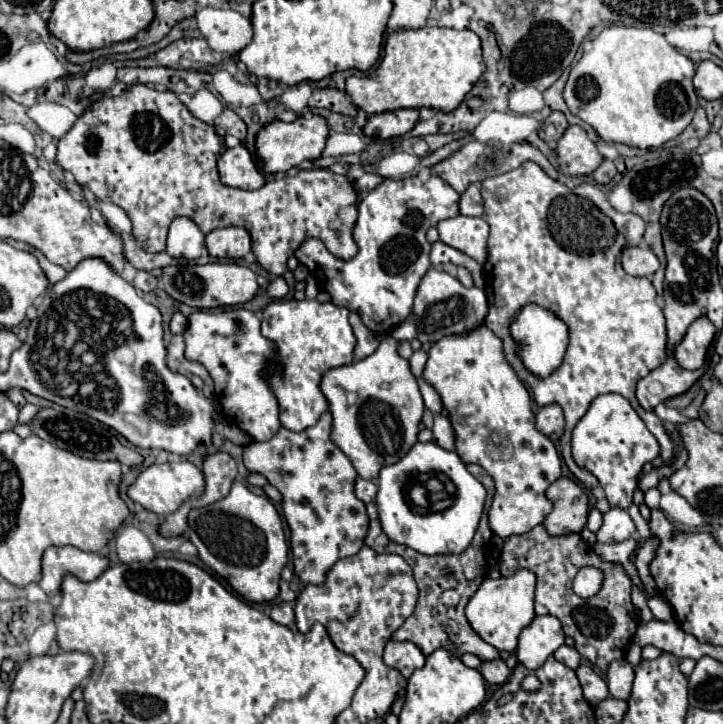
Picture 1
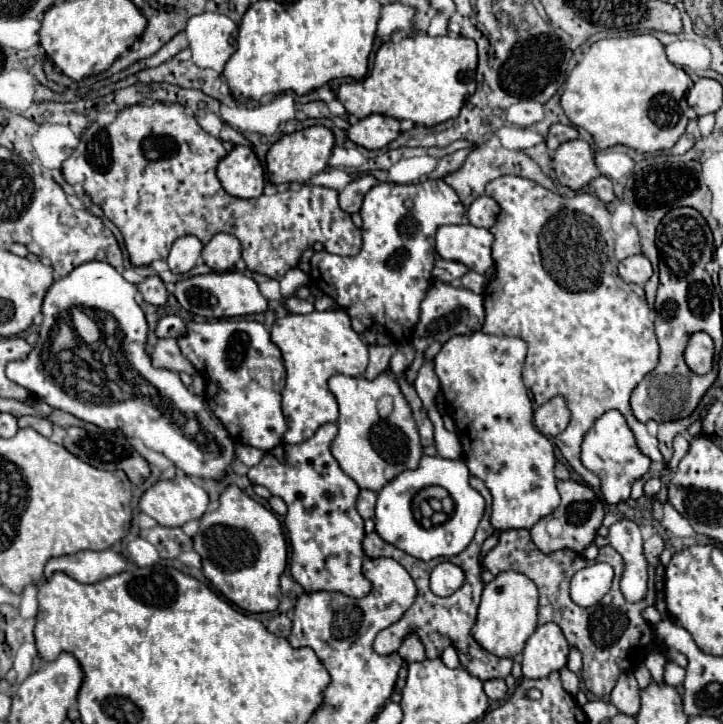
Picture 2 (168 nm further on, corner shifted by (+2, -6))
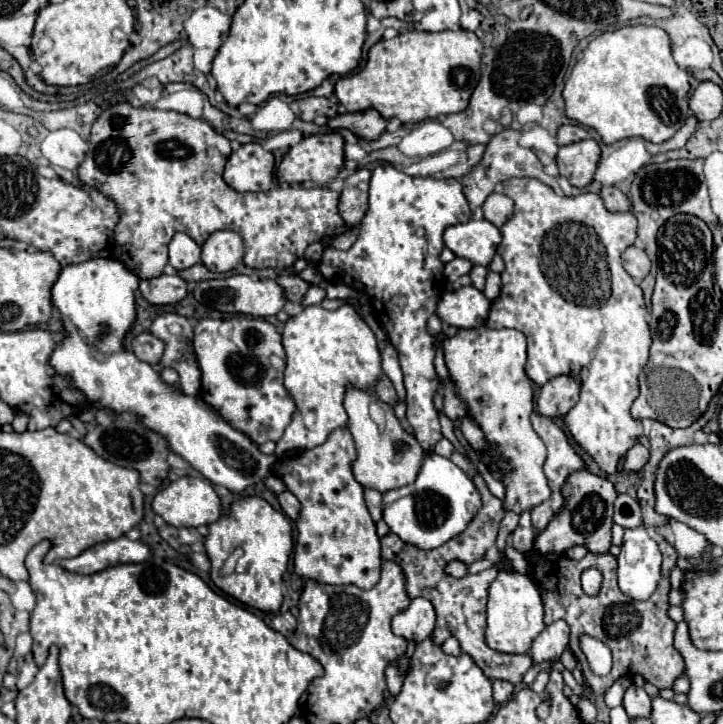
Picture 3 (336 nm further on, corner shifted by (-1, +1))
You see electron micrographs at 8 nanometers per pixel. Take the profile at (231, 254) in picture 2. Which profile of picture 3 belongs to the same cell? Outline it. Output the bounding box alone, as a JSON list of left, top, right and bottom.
[202,231,244,273]

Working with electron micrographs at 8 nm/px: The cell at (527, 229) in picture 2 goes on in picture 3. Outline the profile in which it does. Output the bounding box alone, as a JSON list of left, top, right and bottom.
[486,179,652,473]

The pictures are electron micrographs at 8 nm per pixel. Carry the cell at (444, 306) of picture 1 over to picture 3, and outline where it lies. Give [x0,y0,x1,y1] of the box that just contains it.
[438,285,490,329]

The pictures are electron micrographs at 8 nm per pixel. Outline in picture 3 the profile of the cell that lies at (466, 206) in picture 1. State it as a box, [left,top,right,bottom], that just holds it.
[482,193,514,227]

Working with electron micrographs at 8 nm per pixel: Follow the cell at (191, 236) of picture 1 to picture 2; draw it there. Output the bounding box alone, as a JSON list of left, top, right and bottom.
[167,236,203,274]

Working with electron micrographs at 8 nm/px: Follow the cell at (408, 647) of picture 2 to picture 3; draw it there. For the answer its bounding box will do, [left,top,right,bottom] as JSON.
[392,597,436,643]

